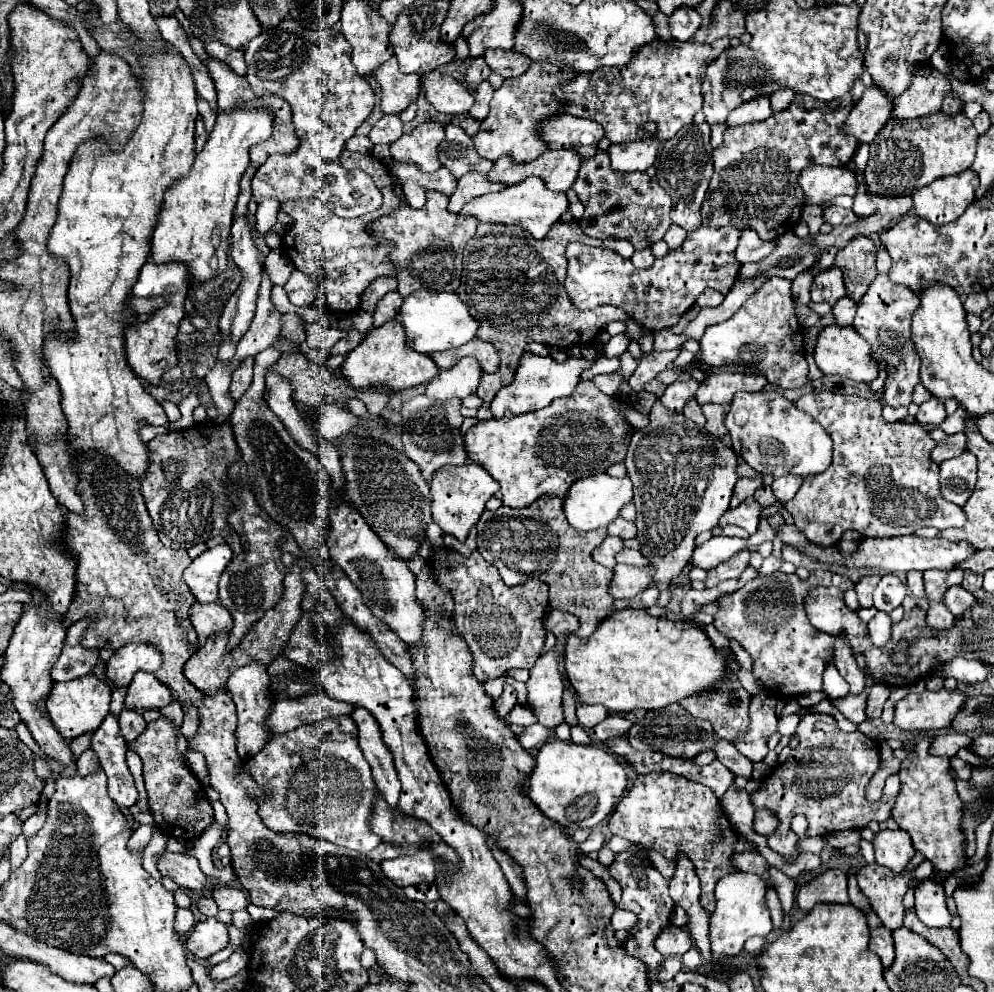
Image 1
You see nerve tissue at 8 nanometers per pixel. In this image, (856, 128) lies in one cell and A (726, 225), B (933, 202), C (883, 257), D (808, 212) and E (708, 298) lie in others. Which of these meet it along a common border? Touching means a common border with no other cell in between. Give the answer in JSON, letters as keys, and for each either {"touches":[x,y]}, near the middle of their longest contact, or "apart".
{"A":{"touches":[845,125]},"B":"apart","C":"apart","D":"apart","E":"apart"}

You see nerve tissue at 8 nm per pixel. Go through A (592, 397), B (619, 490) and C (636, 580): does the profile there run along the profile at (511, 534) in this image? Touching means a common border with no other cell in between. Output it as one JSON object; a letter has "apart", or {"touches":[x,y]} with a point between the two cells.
{"A":{"touches":[534,501]},"B":{"touches":[572,525]},"C":{"touches":[609,586]}}

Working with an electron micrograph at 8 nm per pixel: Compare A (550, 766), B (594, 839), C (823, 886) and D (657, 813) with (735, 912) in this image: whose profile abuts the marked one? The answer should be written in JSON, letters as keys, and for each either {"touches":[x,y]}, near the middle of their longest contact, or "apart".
{"A":"apart","B":"apart","C":"apart","D":{"touches":[714,889]}}

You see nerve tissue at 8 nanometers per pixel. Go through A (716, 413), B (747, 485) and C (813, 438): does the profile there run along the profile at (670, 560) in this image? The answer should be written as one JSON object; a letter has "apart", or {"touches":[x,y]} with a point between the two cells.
{"A":{"touches":[711,433]},"B":{"touches":[732,491]},"C":{"touches":[735,453]}}

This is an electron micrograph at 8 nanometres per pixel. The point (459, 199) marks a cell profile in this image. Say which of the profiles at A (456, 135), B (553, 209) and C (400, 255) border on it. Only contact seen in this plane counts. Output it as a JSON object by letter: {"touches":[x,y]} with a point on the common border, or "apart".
{"A":{"touches":[472,171]},"B":{"touches":[482,195]},"C":{"touches":[450,209]}}

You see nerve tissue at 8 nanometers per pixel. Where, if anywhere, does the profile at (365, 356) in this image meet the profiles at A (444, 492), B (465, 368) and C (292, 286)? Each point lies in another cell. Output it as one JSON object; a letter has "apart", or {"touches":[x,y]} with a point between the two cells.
{"A":"apart","B":{"touches":[434,377]},"C":"apart"}

